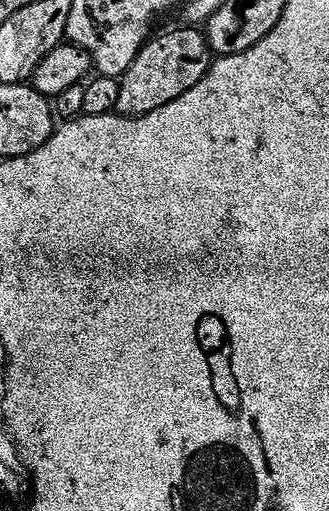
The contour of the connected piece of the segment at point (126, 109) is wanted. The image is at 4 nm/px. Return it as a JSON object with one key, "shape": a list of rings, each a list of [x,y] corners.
{"shape":[[[180,26],[177,32],[168,32],[157,40],[149,39],[120,80],[119,111],[124,114],[151,114],[156,108],[167,108],[170,102],[195,86],[212,69],[213,63],[214,50],[208,45],[207,35],[199,27]]]}

